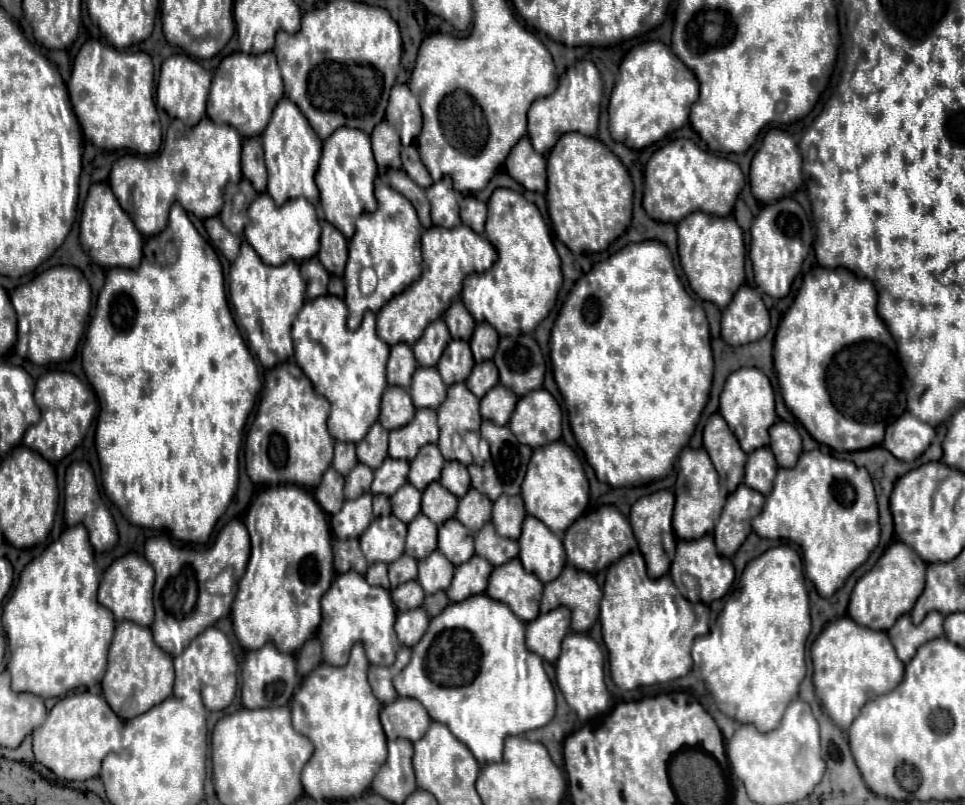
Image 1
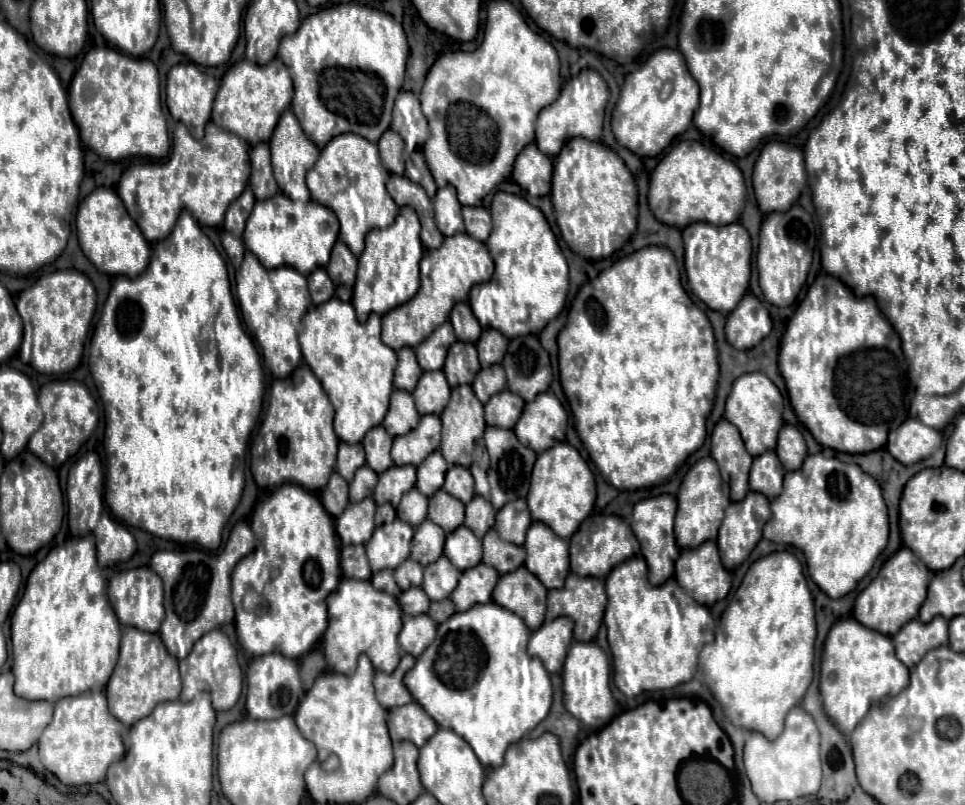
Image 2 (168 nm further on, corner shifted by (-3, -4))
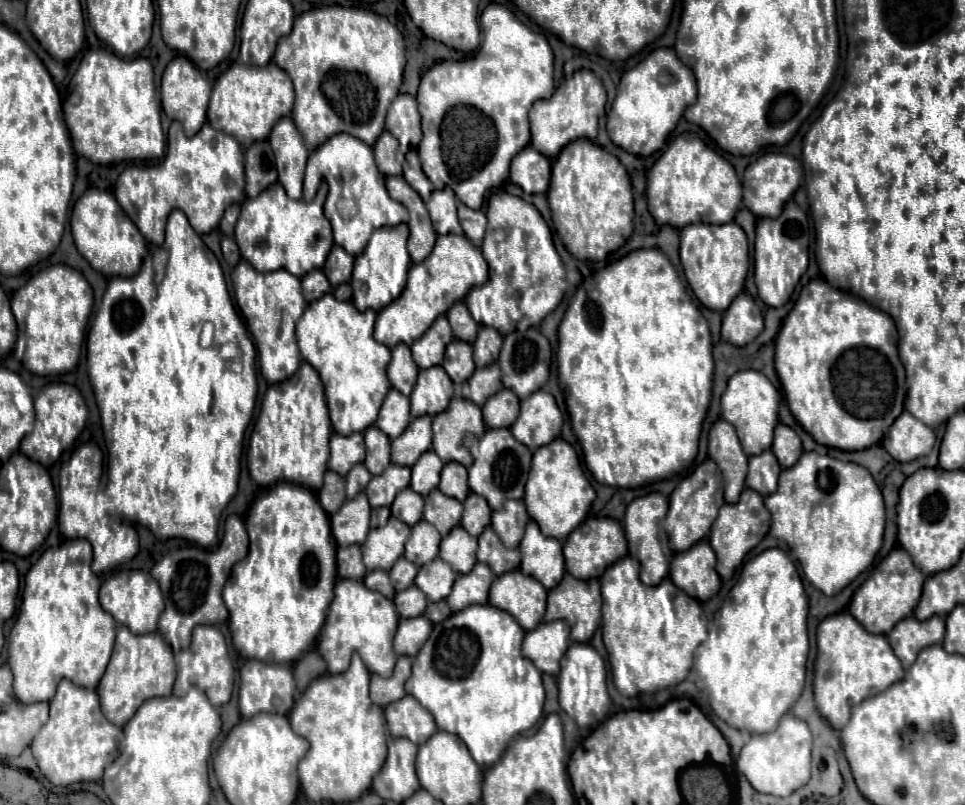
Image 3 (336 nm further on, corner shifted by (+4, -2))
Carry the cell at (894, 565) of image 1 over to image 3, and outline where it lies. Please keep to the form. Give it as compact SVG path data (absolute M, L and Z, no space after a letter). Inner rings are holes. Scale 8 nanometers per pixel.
M896 547L892 549L886 559L872 571L872 575L858 587L850 601L850 615L870 633L878 635L888 635L900 619L906 619L912 615L920 595L922 595L922 585L924 585L924 573L914 565L910 555L902 549Z

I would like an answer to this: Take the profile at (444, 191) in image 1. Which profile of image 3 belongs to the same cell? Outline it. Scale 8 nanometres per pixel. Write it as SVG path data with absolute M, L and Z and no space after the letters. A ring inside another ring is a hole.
M444 187L440 191L432 191L426 209L430 213L434 231L438 235L448 235L448 233L456 233L460 235L460 223L458 223L458 215L456 215L456 197L454 191L450 191L450 187Z

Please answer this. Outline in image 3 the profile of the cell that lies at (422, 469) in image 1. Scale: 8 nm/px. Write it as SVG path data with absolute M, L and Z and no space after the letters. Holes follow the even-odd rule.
M426 451L420 455L418 463L412 467L412 481L410 487L420 493L420 495L428 495L432 489L438 487L440 483L440 471L442 471L444 463L442 459L438 459L438 455L434 455L434 451Z

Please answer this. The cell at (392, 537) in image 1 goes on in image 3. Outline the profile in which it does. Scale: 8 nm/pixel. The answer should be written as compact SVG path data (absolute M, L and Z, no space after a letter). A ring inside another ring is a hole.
M390 517L384 527L372 529L366 543L362 543L366 569L388 571L404 553L404 543L408 537L410 537L410 527L394 517Z

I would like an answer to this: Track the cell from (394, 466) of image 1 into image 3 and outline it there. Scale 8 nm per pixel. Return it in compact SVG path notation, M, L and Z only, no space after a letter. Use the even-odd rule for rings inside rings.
M390 465L382 475L372 477L366 487L366 495L372 507L390 507L394 497L410 485L410 467Z

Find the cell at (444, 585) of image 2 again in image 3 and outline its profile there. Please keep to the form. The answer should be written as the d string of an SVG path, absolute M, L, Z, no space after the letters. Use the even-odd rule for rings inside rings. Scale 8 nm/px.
M436 557L434 561L418 569L414 583L426 593L428 601L442 601L450 595L454 579L456 579L456 573L452 571L452 567L440 557Z

